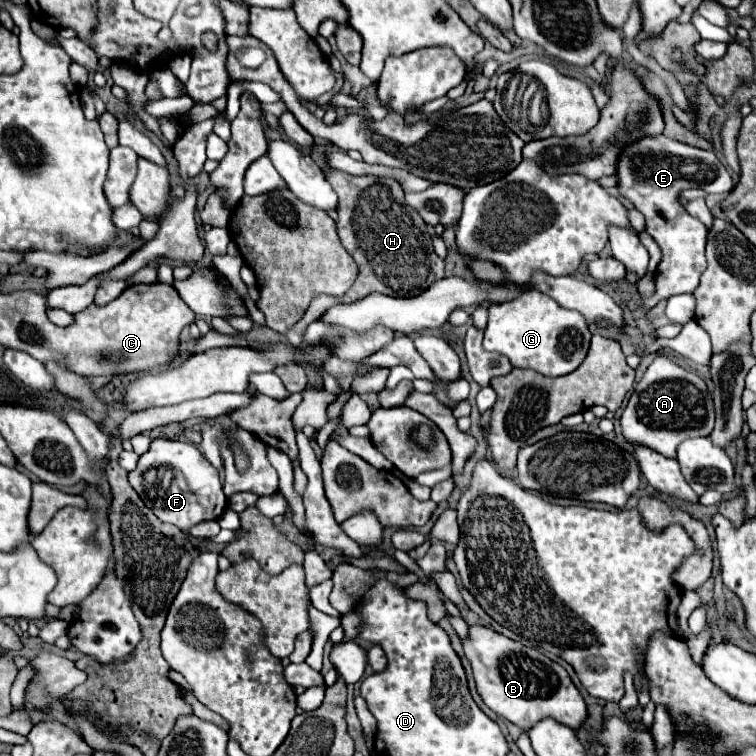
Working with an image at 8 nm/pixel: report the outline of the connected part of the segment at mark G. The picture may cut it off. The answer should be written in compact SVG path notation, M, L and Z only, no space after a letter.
M527 291L515 301L489 305L489 321L485 327L483 349L509 357L513 367L533 369L545 377L561 377L575 371L589 349L591 331L577 311L569 311L549 295Z

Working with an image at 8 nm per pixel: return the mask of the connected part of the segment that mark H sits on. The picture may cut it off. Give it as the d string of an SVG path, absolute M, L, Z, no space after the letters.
M329 169L325 177L333 191L339 195L337 231L343 247L359 267L359 277L353 283L353 289L345 293L345 297L333 299L329 295L321 295L309 305L307 313L286 334L287 341L295 347L303 342L305 330L313 319L321 311L329 309L329 305L335 301L355 301L373 291L391 297L413 297L425 291L433 281L441 279L445 269L445 263L433 249L425 221L421 221L421 215L405 203L403 189L397 181L379 179L373 175L355 177L335 169Z

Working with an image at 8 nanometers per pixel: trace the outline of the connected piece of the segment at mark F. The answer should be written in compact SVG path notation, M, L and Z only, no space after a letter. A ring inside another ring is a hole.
M153 439L147 453L139 457L137 469L129 473L131 487L139 493L145 505L153 509L153 513L171 525L177 525L181 531L189 531L193 525L209 519L219 519L221 513L227 509L227 499L221 489L219 471L201 455L201 451L189 441L177 439ZM147 469L157 471L157 485L147 487L143 473Z

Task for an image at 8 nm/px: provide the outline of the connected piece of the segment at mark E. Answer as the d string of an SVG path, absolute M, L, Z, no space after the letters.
M641 137L625 145L617 161L617 189L629 199L637 211L645 215L647 233L661 247L661 263L655 273L655 295L643 299L645 309L655 307L661 299L669 299L679 293L693 293L699 285L699 277L707 267L705 259L705 241L709 227L701 225L691 217L685 207L679 203L679 193L685 189L705 189L707 193L731 193L735 183L727 173L725 165L717 159L715 153L703 151L673 139L661 137Z

